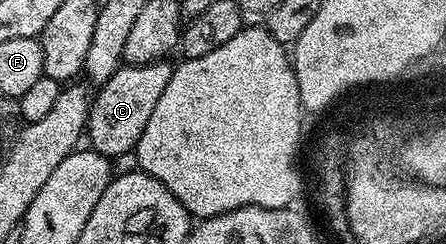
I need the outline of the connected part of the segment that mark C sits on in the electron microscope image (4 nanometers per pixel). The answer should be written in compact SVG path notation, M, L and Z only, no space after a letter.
M161 60L145 66L121 65L120 70L114 72L114 76L110 76L110 80L106 80L106 84L95 91L88 107L86 127L86 142L91 149L97 150L109 160L121 158L123 154L135 151L136 146L140 143L142 132L146 132L146 124L150 124L150 116L154 112L158 100L162 100L162 92L166 88L166 84L170 84L170 76L174 69L173 63L170 63L171 61Z

